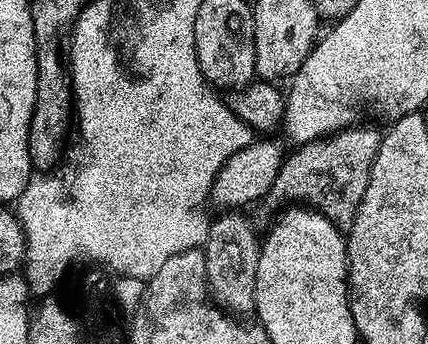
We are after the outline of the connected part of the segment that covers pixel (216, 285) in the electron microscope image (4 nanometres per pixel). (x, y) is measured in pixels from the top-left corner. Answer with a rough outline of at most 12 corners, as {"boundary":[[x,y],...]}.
{"boundary":[[244,212],[213,217],[206,290],[233,316],[256,309],[261,239]]}

